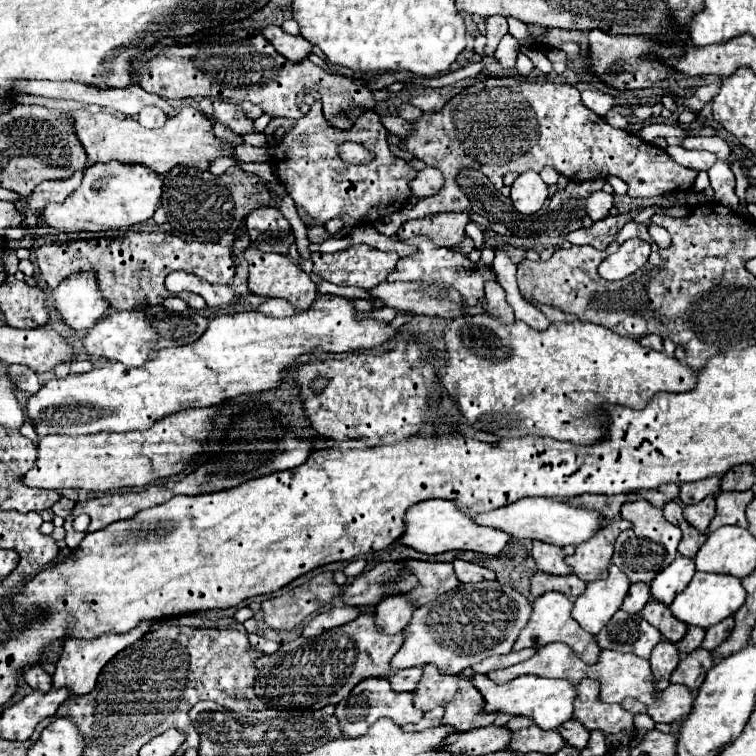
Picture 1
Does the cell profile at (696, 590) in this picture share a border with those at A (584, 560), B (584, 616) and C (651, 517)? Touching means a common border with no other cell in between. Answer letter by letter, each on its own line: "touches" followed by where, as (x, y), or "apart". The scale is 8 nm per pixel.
A: apart
B: apart
C: apart

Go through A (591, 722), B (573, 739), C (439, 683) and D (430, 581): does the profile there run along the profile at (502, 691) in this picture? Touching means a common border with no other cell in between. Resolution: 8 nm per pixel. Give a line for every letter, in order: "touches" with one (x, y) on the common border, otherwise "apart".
A: touches (575, 700)
B: touches (562, 722)
C: touches (484, 701)
D: apart

